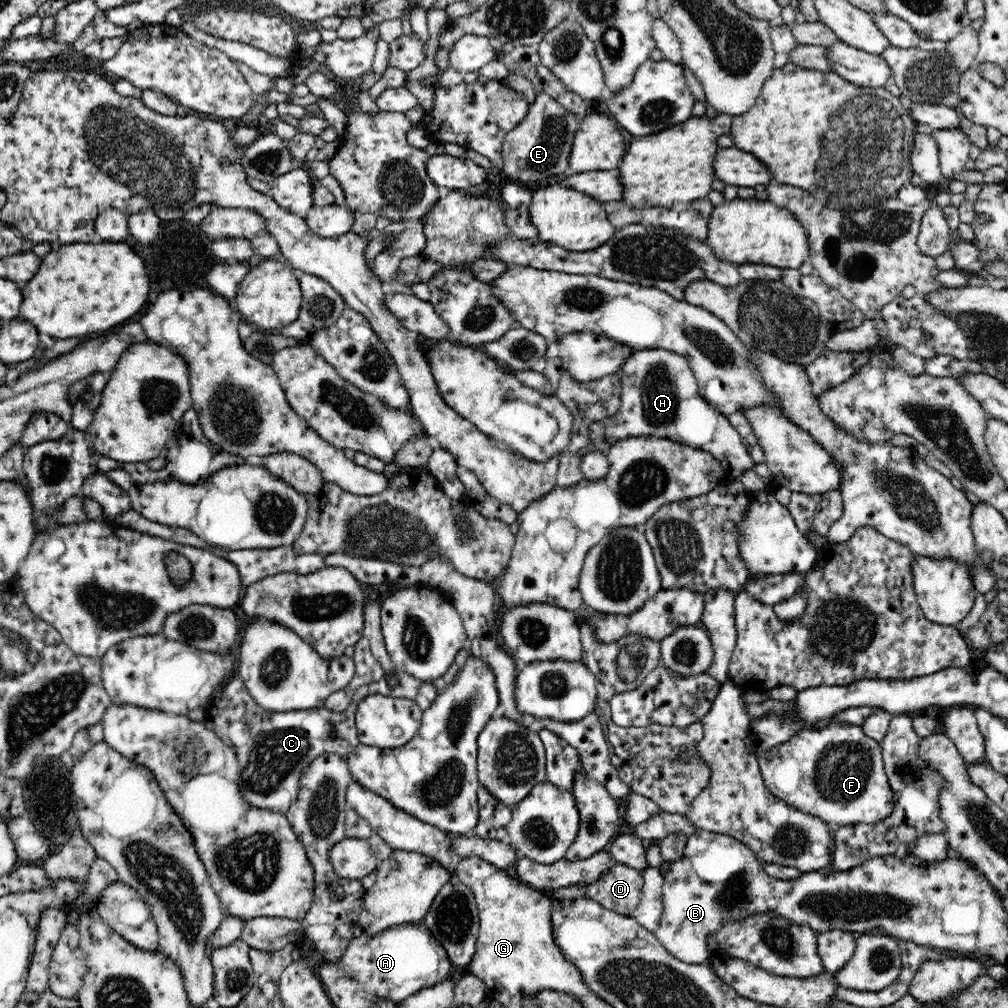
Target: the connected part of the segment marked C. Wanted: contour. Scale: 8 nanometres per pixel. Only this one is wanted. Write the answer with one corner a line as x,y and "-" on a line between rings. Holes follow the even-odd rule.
238,676
220,685
203,710
202,721
206,728
215,732
218,738
232,747
237,754
237,761
240,762
240,777
237,784
240,784
243,797
254,808
285,813
288,806
296,800
300,788
298,778
302,770
316,756
320,756
322,752
335,752
348,758
350,752
360,744
354,723
354,712
356,712
354,704
349,704
342,712
328,710
325,706
288,712
268,712
250,697
246,685
-
233,722
244,724
244,728
250,734
250,738
244,744
236,746
232,742
230,724

